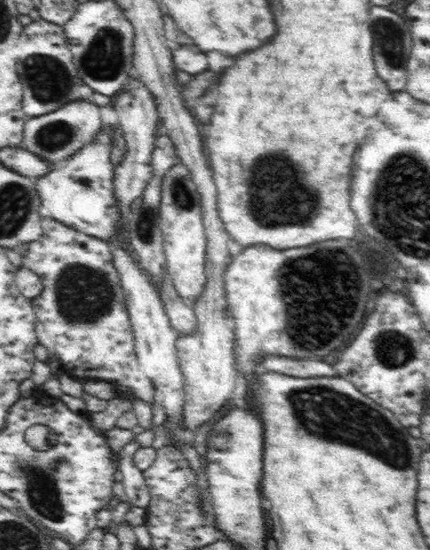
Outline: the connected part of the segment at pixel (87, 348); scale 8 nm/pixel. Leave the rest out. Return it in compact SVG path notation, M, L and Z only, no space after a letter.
M52 218L41 219L41 236L17 248L23 257L22 265L31 269L43 283L43 290L31 300L36 311L37 341L44 345L52 359L59 359L66 373L74 378L108 380L128 395L152 403L155 389L139 364L135 354L134 335L121 290L119 275L111 262L109 243L98 236L76 231Z

